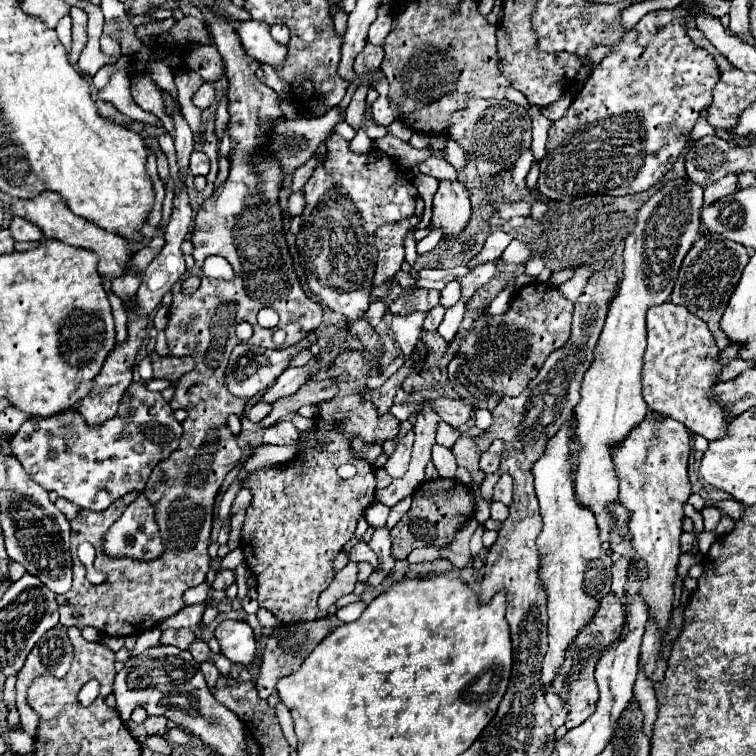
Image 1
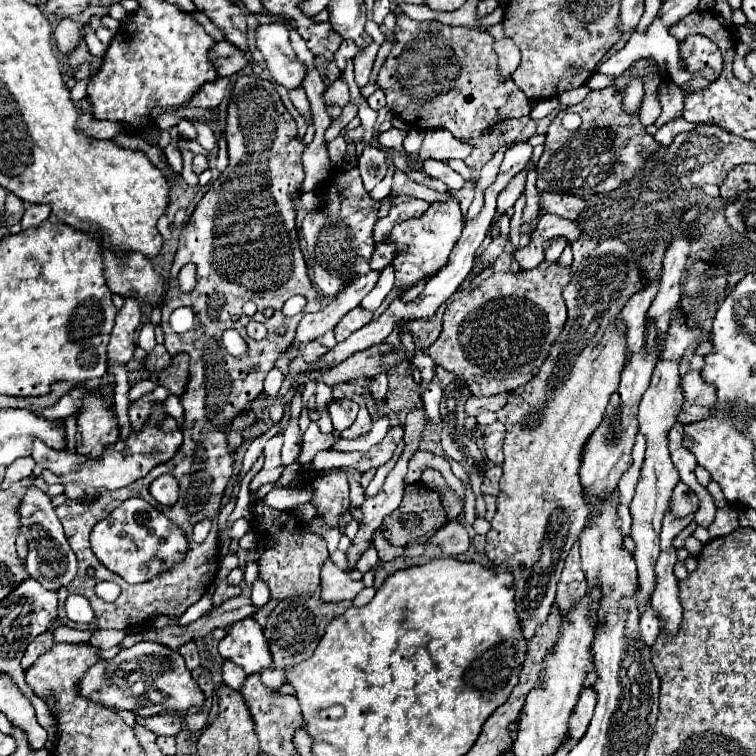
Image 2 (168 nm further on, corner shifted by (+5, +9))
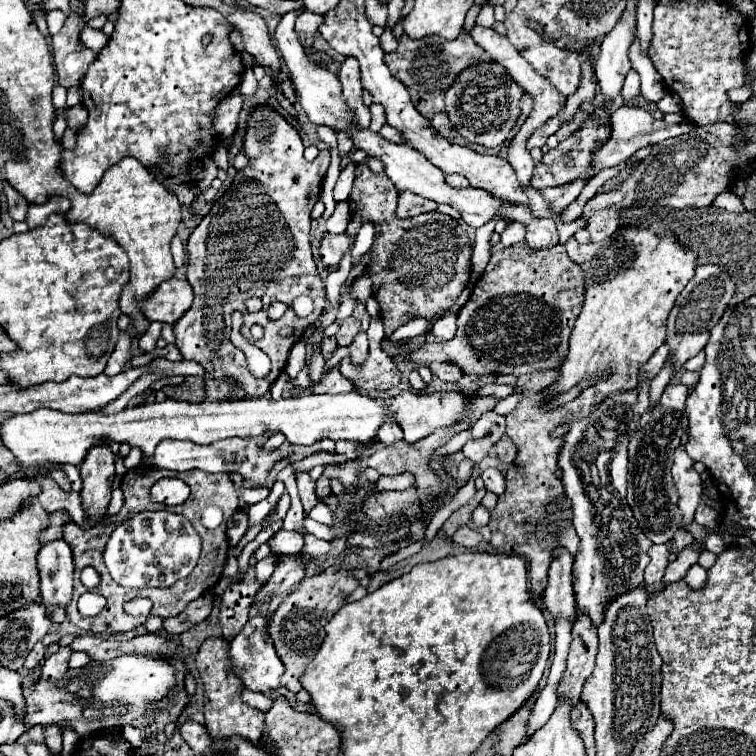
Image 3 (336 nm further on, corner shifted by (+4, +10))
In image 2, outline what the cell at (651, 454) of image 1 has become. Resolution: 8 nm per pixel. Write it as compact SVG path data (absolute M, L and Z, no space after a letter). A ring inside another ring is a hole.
M676 483L672 491L672 499L670 499L670 513L684 519L696 509L698 509L698 497L692 493L692 489L684 483Z

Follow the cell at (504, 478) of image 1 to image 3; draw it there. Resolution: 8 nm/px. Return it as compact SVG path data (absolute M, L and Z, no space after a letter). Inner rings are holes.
M487 468L487 470L483 470L481 478L483 478L485 488L487 488L489 492L503 494L503 490L505 490L505 478L503 478L503 474L501 474L499 470L495 470L495 468Z

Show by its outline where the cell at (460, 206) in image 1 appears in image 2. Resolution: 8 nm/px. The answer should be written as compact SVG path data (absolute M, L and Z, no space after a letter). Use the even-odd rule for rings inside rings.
M450 195L446 201L434 201L424 215L400 223L388 237L388 241L394 241L398 247L394 257L396 287L406 289L406 287L412 287L424 275L438 273L446 265L448 255L462 233L462 227L464 223L462 223L460 201L454 195Z

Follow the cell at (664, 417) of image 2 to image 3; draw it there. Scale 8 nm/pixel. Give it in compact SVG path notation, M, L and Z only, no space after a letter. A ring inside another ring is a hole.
M703 264L697 268L691 282L679 294L679 298L677 298L677 302L669 314L669 320L667 320L667 340L665 342L669 344L669 350L675 358L677 370L691 356L699 354L705 348L711 328L721 320L721 316L727 310L733 294L735 294L735 286L733 286L733 280L729 278L729 274L725 274L725 270L721 270L715 264Z

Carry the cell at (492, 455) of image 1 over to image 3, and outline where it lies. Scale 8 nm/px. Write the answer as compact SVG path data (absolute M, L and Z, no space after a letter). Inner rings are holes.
M503 436L503 438L497 442L495 452L497 452L499 460L503 460L505 464L513 464L513 460L515 460L515 456L517 456L517 446L513 446L513 442L511 442L507 436Z

